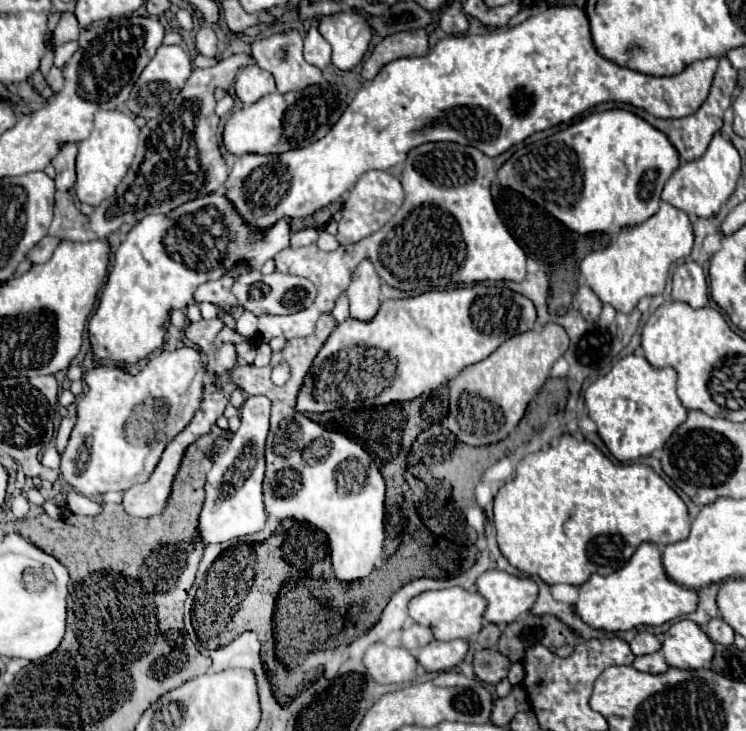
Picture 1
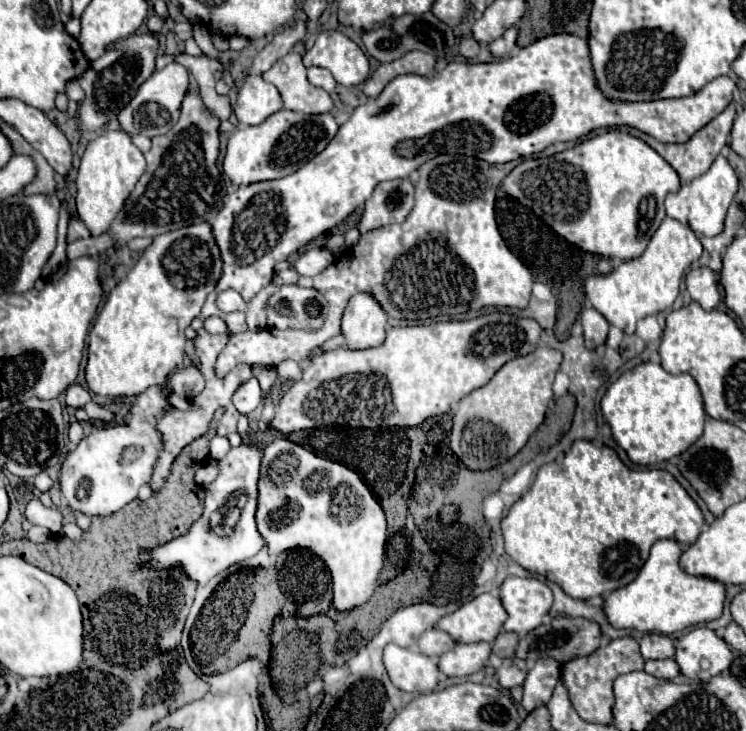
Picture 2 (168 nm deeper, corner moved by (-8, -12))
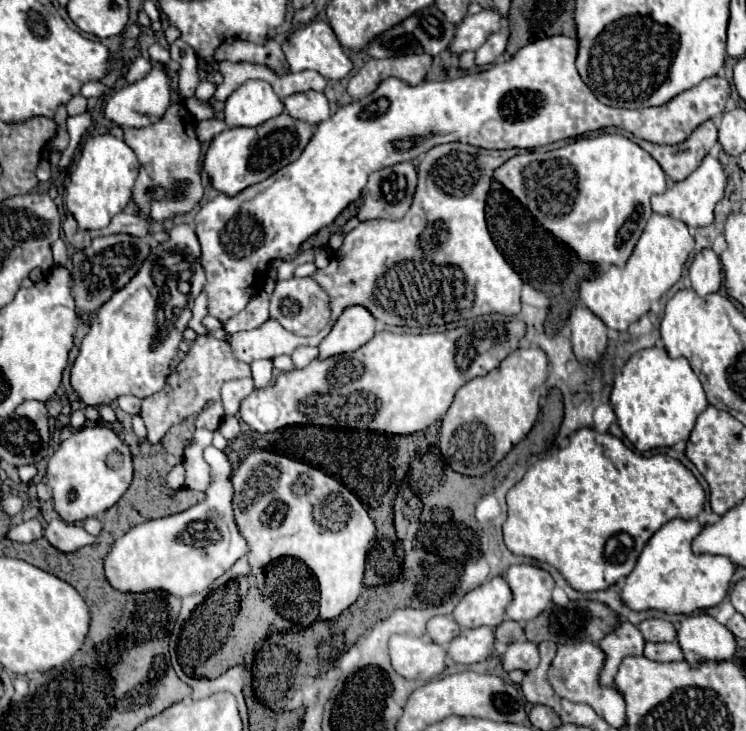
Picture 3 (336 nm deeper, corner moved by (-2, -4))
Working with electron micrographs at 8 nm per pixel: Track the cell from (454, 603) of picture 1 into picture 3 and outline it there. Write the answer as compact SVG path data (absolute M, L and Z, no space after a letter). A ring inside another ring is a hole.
M502 576L470 590L454 608L452 618L460 628L490 626L496 628L504 620L504 610L512 600L512 592Z

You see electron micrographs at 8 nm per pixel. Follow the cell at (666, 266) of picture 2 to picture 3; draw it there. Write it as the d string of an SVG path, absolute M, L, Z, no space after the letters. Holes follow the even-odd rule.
M652 214L632 256L622 268L610 266L606 272L580 284L580 300L590 308L608 328L626 332L628 326L650 310L650 304L660 300L678 280L682 268L694 248L694 238L688 226L676 218Z

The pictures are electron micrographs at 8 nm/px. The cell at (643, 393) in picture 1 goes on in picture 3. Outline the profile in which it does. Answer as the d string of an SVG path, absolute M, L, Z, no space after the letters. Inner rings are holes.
M662 346L640 350L614 378L610 404L618 426L636 450L648 452L686 442L698 414L708 408L706 394L686 358L668 358Z

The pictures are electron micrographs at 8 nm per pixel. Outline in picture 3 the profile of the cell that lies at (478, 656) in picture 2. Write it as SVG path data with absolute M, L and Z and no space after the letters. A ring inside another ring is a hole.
M480 626L472 630L462 630L460 636L456 636L456 640L446 646L446 652L456 664L476 664L484 662L492 654L492 644L492 628Z

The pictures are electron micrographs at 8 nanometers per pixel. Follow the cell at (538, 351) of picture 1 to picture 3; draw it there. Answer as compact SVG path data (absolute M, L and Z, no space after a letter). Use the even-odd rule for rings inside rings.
M518 348L486 376L466 382L444 414L440 450L448 466L466 476L490 472L534 426L540 412L540 388L548 378L548 356L542 348Z

